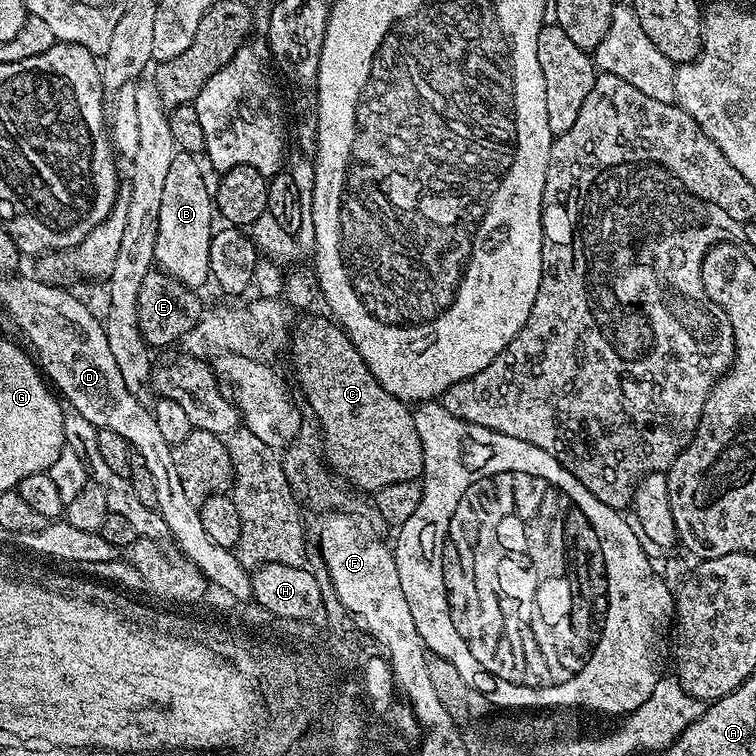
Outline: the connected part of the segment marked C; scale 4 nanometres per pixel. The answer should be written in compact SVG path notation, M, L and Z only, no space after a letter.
M312 320L301 328L299 325L290 340L296 380L324 431L322 456L327 466L337 477L364 494L375 494L382 486L394 486L394 482L420 480L424 475L424 451L422 438L418 438L418 426L414 426L413 409L405 401L394 398L394 394L378 382L343 328L328 320Z

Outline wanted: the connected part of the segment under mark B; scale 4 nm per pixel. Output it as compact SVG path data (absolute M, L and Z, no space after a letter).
M177 151L174 161L170 162L155 236L155 263L193 290L201 289L211 277L210 242L214 231L212 220L216 218L214 196L197 160L191 152Z

